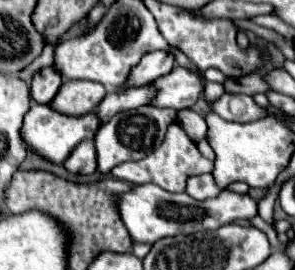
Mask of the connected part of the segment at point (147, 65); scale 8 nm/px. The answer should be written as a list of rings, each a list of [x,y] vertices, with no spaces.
[[[153,51],[147,53],[137,69],[133,69],[133,73],[129,75],[127,81],[155,81],[157,77],[163,77],[165,73],[169,73],[175,65],[175,57],[167,51]]]

